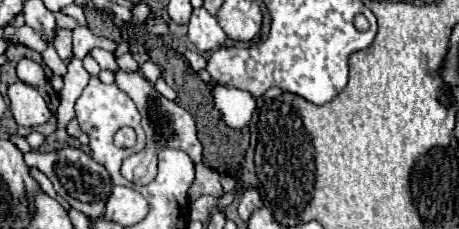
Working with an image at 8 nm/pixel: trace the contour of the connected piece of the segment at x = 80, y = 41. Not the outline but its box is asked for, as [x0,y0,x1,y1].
[72,26,116,58]

